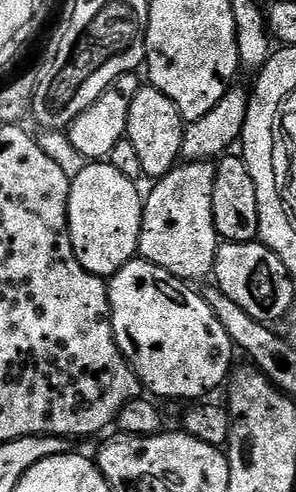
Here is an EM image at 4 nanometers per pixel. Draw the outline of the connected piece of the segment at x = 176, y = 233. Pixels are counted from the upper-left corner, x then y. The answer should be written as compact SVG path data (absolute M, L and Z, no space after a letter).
M181 161L164 178L155 179L152 191L147 191L143 199L144 211L140 225L139 257L158 268L166 268L176 278L189 284L196 284L199 278L208 278L214 268L216 247L222 239L216 232L214 224L214 180L216 179L216 162Z

